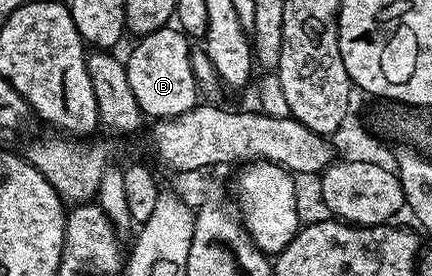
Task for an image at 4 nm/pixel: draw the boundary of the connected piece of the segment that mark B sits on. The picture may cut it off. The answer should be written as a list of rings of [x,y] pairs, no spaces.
[[[168,26],[153,30],[153,34],[142,37],[128,56],[125,67],[129,86],[141,106],[144,117],[155,120],[170,120],[195,107],[195,68],[191,65],[191,44],[188,36],[178,27]]]

